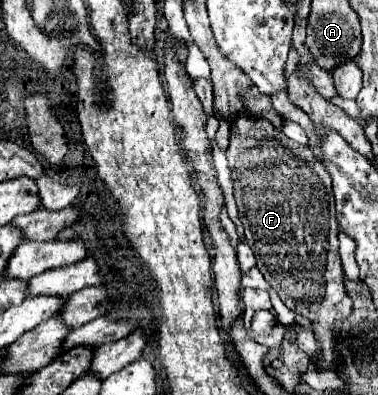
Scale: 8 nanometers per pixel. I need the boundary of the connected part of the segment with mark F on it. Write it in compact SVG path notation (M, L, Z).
M237 117L235 123L231 123L227 159L235 181L239 219L245 227L247 243L253 255L257 257L257 267L261 269L265 281L279 293L281 301L291 311L297 311L299 315L305 315L311 321L313 333L323 349L323 361L319 361L317 367L337 371L341 365L335 353L335 333L339 333L339 325L351 315L353 305L343 285L343 269L337 251L339 227L335 215L331 177L327 169L321 163L317 163L309 147L303 147L287 139L269 121L255 121L251 117Z

